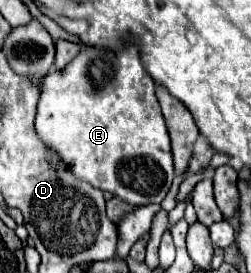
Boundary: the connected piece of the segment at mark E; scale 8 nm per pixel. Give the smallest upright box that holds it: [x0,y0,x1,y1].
[35,45,173,205]

